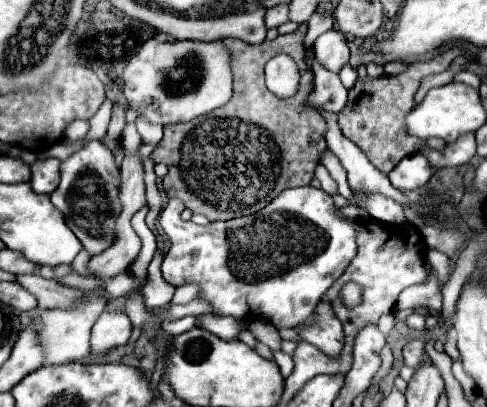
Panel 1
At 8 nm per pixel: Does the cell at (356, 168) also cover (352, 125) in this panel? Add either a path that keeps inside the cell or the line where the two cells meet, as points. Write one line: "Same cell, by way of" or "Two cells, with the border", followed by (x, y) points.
Two cells, with the border (339, 116), (339, 125), (340, 129), (342, 130), (342, 133), (349, 140), (351, 140), (351, 142), (354, 142), (367, 155), (367, 158), (380, 170)

